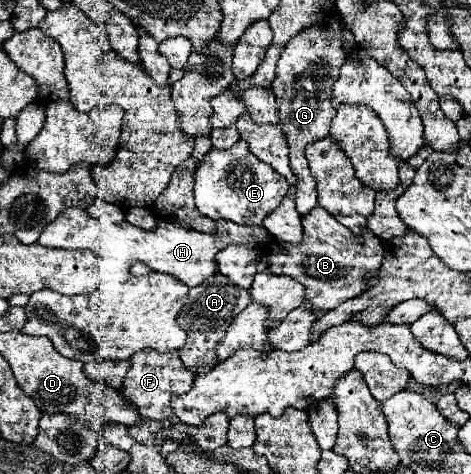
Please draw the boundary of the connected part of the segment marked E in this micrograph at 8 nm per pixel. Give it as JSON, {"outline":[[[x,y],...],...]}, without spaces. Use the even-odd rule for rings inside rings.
{"outline":[[[238,140],[228,150],[212,148],[200,166],[196,168],[194,180],[194,202],[196,208],[212,220],[230,220],[234,224],[260,226],[264,216],[272,212],[280,200],[288,194],[288,182],[276,174],[266,162],[258,160],[244,140]]]}

